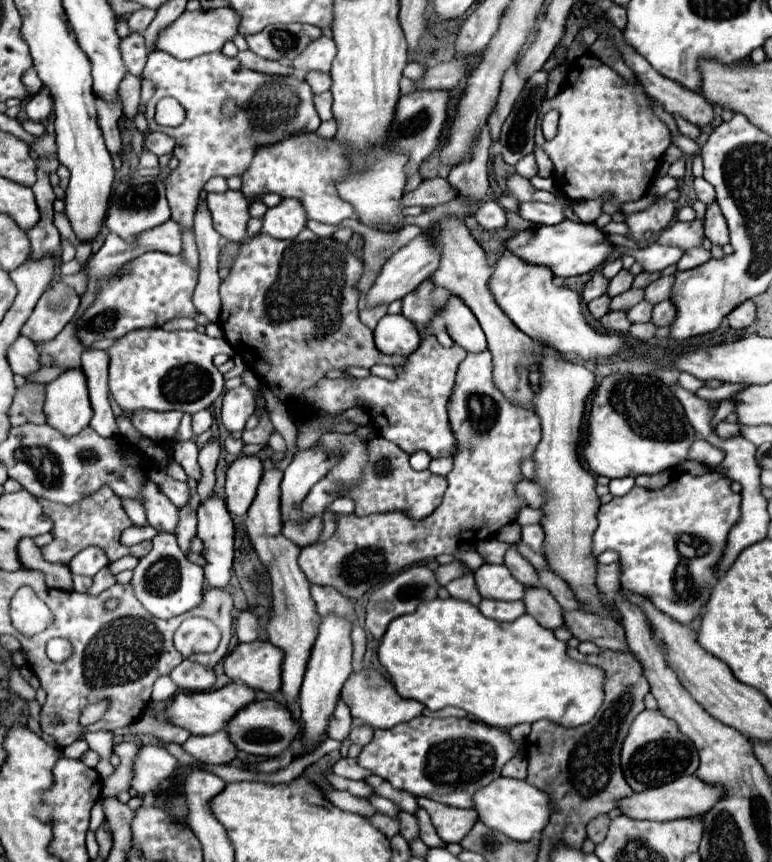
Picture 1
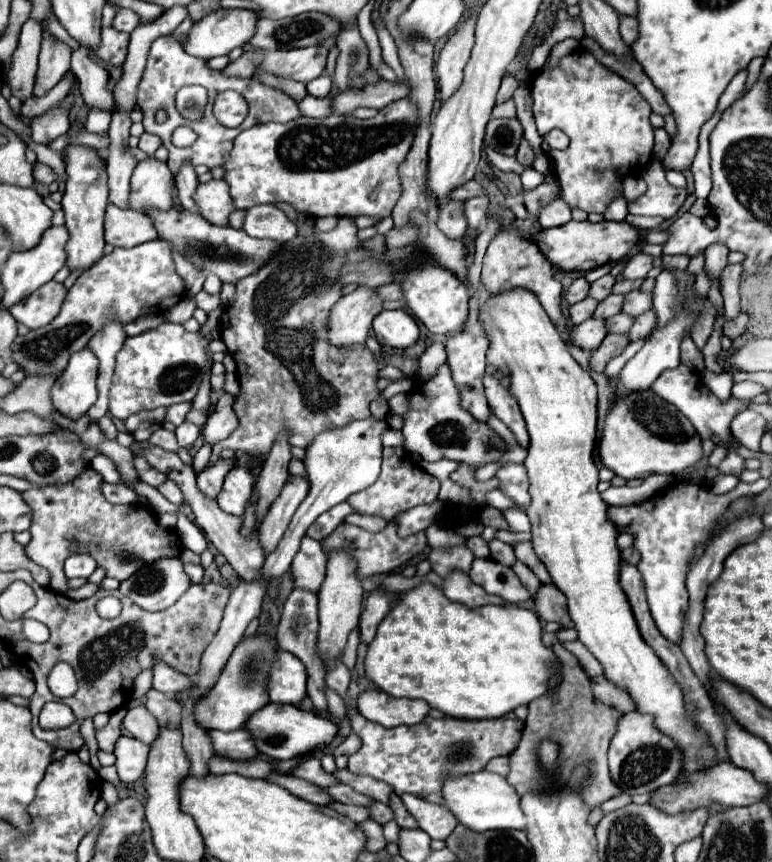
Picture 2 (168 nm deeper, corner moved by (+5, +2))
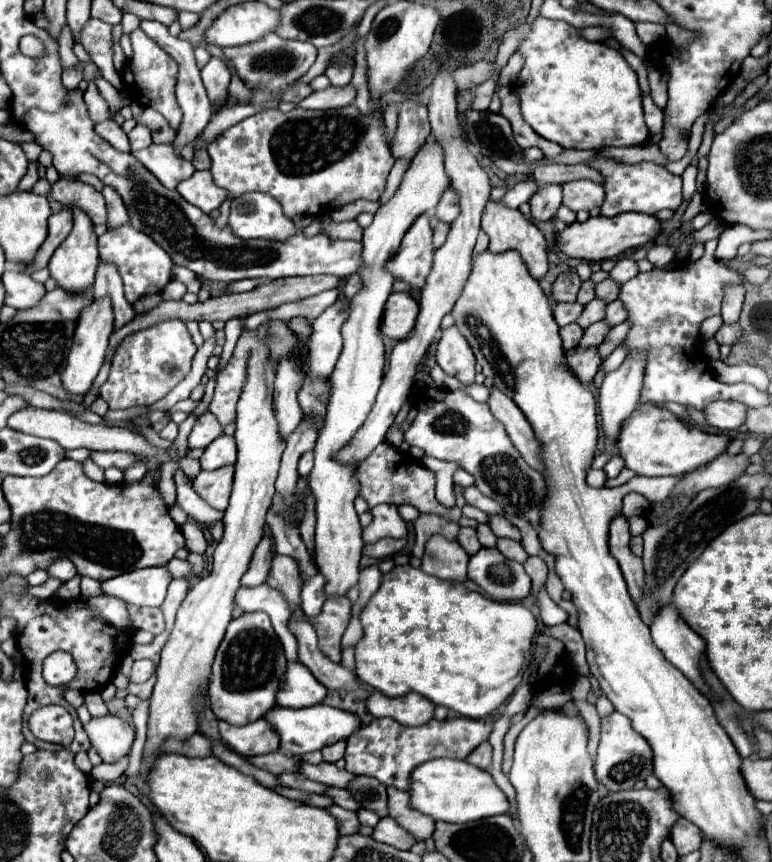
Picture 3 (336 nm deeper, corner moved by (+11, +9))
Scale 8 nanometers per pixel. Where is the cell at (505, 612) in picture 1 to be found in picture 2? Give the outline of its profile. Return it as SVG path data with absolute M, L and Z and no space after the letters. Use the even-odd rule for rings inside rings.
M455 570L449 578L443 578L443 594L449 600L461 602L469 608L477 608L485 604L505 604L503 598L487 594L483 586L473 584L467 574L461 574L461 570Z

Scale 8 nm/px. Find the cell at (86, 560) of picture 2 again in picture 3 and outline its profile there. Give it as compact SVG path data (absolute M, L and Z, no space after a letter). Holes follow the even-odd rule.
M63 557L63 559L57 559L49 569L49 575L55 577L55 579L61 579L61 581L69 581L77 575L77 569L75 569L75 563L71 563L71 559Z

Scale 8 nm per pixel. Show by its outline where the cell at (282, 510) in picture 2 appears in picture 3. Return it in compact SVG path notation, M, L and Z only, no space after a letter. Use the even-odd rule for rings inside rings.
M265 533L263 539L259 541L255 553L253 553L253 559L251 559L249 569L245 571L245 575L241 579L241 585L255 587L255 585L265 583L271 559L273 559L273 539L271 539L269 533Z

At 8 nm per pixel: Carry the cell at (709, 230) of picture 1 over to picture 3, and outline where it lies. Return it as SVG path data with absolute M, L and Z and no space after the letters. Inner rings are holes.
M727 285L725 287L723 305L721 305L721 315L723 315L725 323L735 323L739 319L743 295L745 295L745 289L741 285Z

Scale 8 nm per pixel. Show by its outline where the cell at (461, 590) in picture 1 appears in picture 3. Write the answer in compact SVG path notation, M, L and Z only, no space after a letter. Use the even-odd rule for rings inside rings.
M419 515L419 519L415 521L415 545L413 545L413 555L415 557L423 557L425 553L425 543L429 541L429 537L433 535L443 535L449 541L457 541L457 533L459 533L459 525L457 523L449 523L445 519L439 519L439 515Z

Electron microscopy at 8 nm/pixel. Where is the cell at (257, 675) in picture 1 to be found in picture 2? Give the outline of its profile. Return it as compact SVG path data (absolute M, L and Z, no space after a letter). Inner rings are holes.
M279 650L267 686L271 702L293 704L293 706L299 704L307 696L305 682L307 682L307 672L303 662L299 662L295 654Z

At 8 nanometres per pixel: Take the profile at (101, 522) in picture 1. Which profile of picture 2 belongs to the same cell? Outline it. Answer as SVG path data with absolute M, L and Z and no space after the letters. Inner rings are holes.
M87 468L85 472L81 472L81 476L75 478L75 482L67 482L65 486L45 486L45 488L35 488L35 490L27 490L21 492L23 500L29 504L31 508L31 542L25 546L27 556L41 568L45 568L51 576L51 588L57 590L59 594L67 592L67 578L63 574L63 562L65 558L69 558L71 554L89 554L99 568L105 570L105 574L109 578L115 580L125 580L131 574L135 574L143 564L155 562L157 558L173 558L181 554L181 544L179 544L179 534L173 528L163 528L157 522L157 516L151 512L149 506L121 506L121 504L111 504L105 500L105 496L101 494L101 482L103 478Z

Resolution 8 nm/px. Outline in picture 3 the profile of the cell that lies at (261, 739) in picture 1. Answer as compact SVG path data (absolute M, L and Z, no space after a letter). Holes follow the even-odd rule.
M313 705L313 707L303 707L303 709L283 709L283 707L273 707L269 709L263 719L277 731L281 751L287 755L305 755L315 749L323 749L325 745L331 745L339 739L347 739L351 731L359 729L359 717L329 705Z

